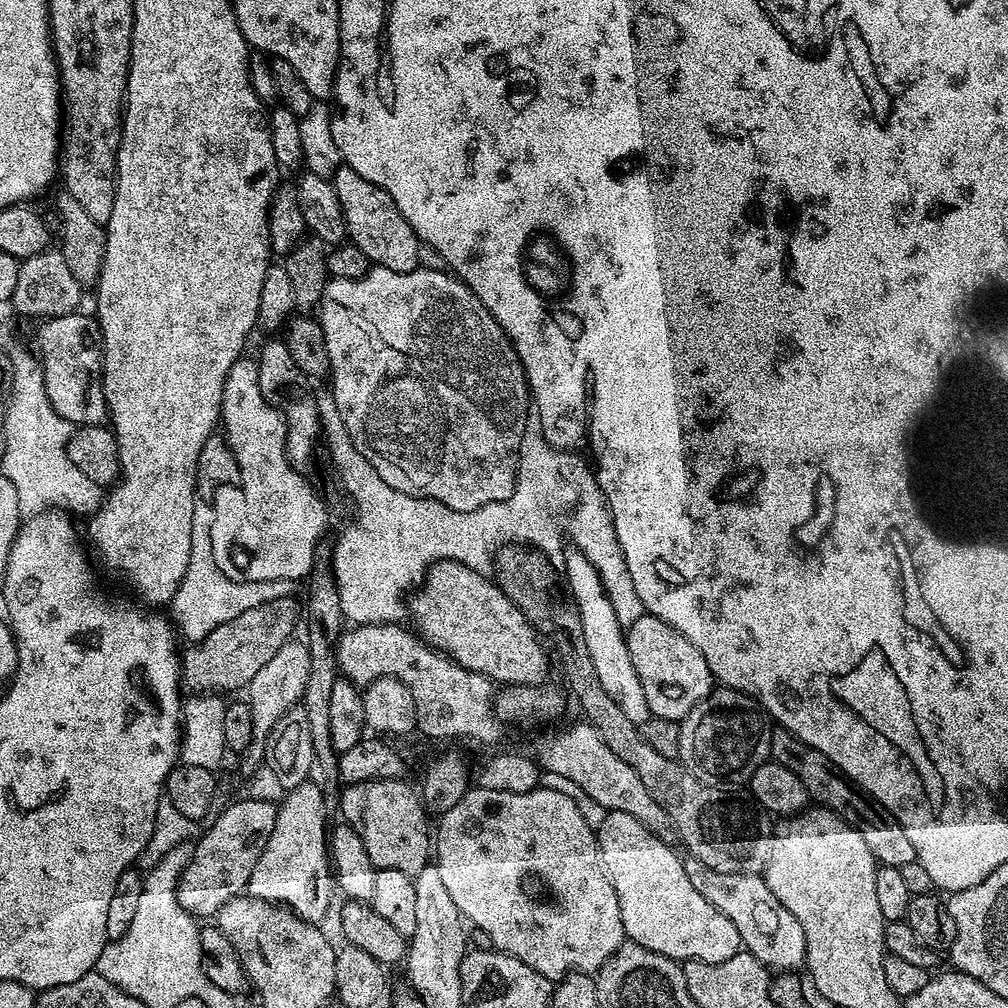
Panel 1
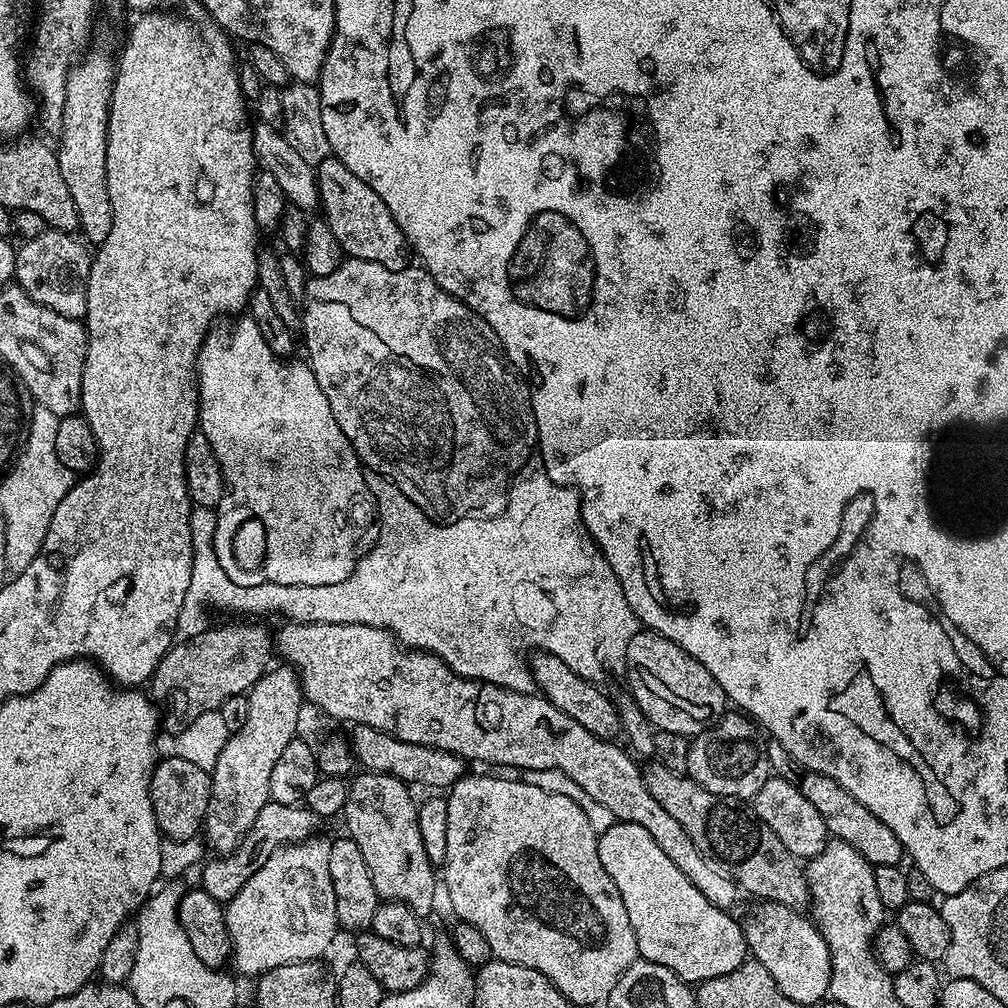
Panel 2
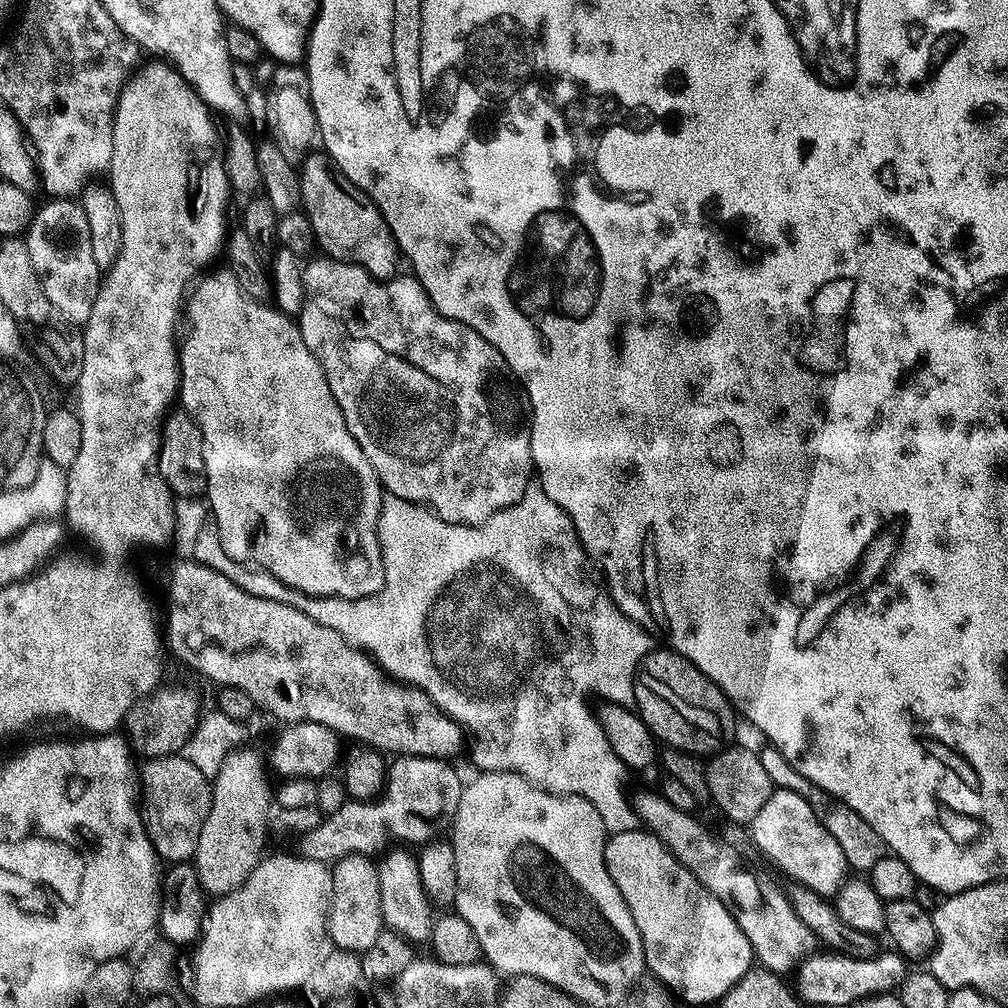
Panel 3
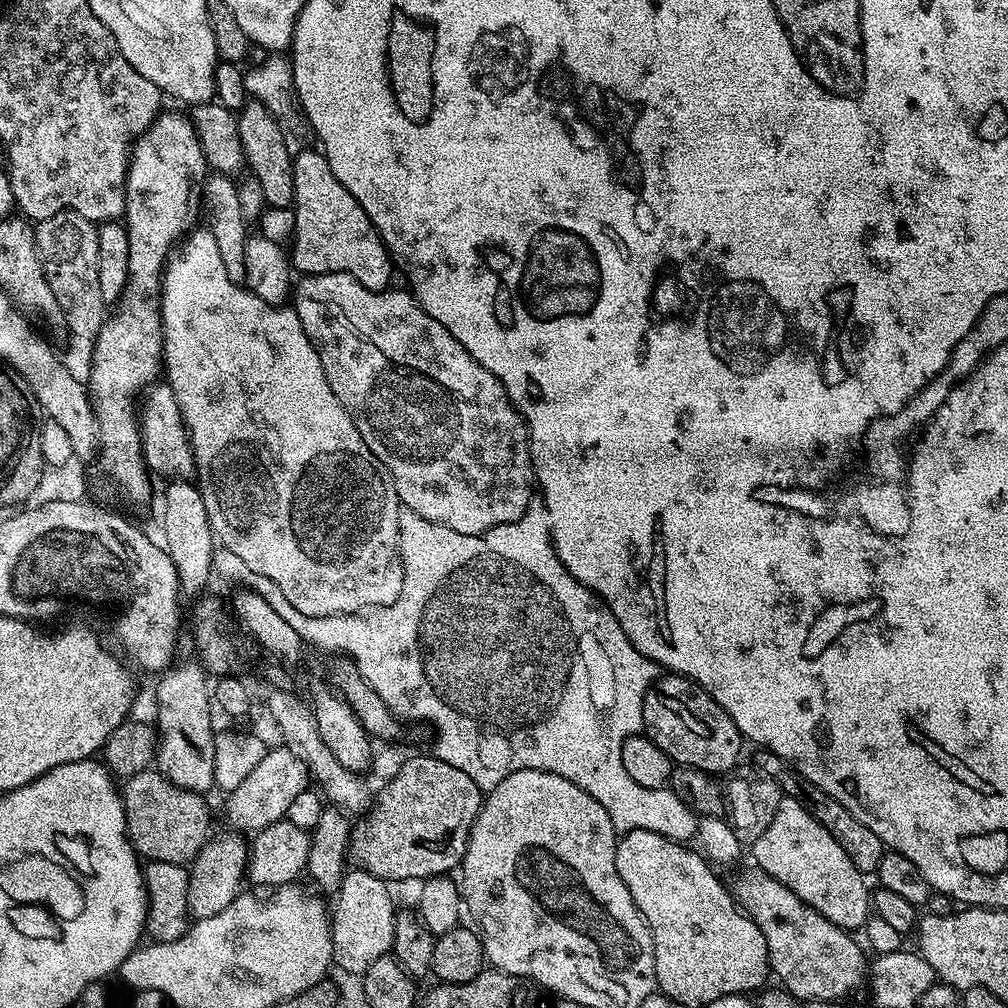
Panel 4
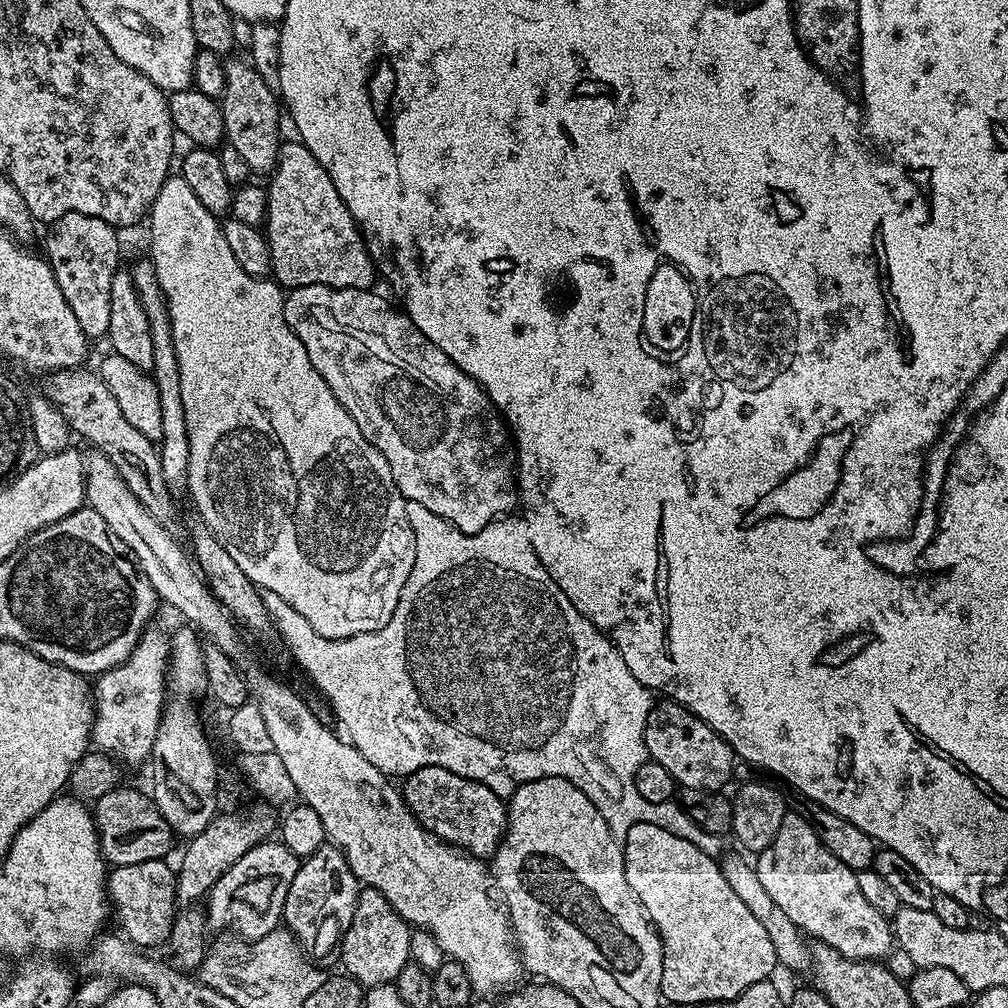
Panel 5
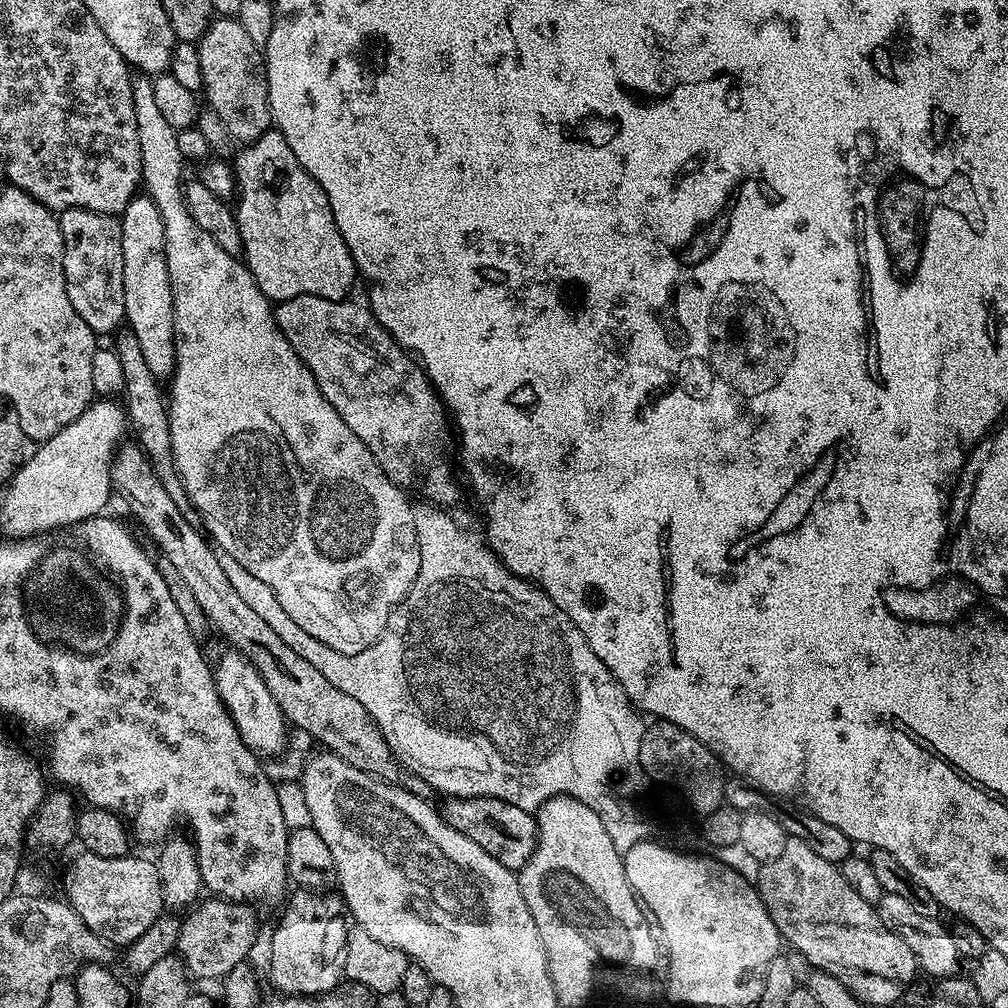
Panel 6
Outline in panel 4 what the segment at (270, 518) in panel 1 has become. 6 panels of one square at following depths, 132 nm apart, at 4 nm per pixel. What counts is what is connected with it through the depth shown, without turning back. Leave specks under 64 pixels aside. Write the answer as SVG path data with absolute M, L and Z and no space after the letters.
M204 226L187 233L178 251L169 259L164 269L159 298L160 322L164 333L162 368L166 373L166 382L174 390L174 398L180 407L184 425L188 427L188 439L192 441L192 453L196 463L195 479L206 506L212 535L218 541L219 547L238 554L238 558L242 558L242 562L246 562L246 566L250 566L254 574L266 574L266 578L270 578L270 582L276 583L282 589L282 594L286 594L286 602L290 602L294 610L302 610L302 614L307 616L356 614L361 610L385 608L396 601L402 590L404 573L399 555L395 551L386 553L384 573L380 573L380 568L376 565L376 555L380 552L380 528L372 521L371 510L360 505L367 502L368 495L372 492L372 484L379 482L381 465L366 446L366 442L362 442L362 434L358 434L358 426L354 426L342 402L334 398L334 390L330 390L330 382L326 382L320 356L310 342L306 330L302 330L302 322L295 307L270 307L247 287L235 284L230 274L226 274L222 254L214 244L214 234L210 234Z

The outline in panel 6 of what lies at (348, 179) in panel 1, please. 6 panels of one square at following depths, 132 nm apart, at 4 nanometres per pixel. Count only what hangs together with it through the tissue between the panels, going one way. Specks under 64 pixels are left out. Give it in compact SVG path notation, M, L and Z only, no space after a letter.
M278 130L263 132L258 139L245 143L237 151L234 157L234 171L236 173L236 190L238 193L238 199L234 204L234 213L236 215L238 230L241 231L241 240L244 242L242 260L243 263L247 264L248 272L262 290L262 294L273 302L298 298L299 296L317 296L318 298L326 298L327 300L345 299L349 295L347 292L351 290L352 283L358 280L356 263L346 246L346 242L342 238L342 234L338 230L338 226L334 222L334 214L330 210L330 202L326 198L322 186L306 171L302 166L302 162L298 162L298 158L294 158L294 150L290 150L290 142L286 142L286 138Z

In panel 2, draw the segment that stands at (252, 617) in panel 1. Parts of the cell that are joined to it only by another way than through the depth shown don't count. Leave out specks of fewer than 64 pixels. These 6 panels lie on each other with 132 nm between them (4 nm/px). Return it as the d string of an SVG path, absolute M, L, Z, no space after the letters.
M226 624L222 628L205 627L203 632L197 632L173 643L168 653L158 662L156 672L150 681L150 696L157 705L162 706L162 724L169 728L172 734L181 732L198 714L215 712L226 702L226 698L243 696L249 688L254 687L261 676L268 671L270 661L274 656L274 636L260 624Z

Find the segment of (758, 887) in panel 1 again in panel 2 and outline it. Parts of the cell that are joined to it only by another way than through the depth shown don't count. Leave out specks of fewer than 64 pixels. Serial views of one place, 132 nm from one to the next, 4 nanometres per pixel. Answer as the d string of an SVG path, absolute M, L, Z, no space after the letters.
M760 902L743 921L744 937L751 959L762 962L770 970L770 978L778 982L778 990L801 1006L819 1005L828 996L832 959L830 950L807 915L790 910L781 904Z

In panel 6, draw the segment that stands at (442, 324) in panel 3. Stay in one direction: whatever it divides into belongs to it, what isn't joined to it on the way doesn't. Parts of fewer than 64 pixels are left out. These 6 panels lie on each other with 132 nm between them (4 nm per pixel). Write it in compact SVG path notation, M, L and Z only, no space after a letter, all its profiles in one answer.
M299 296L298 298L290 298L289 300L282 300L279 301L275 305L274 311L276 313L276 324L280 329L282 330L282 334L287 338L287 340L290 342L290 346L294 346L294 350L298 353L298 355L302 358L302 362L304 365L311 370L311 372L314 374L314 378L318 382L318 386L322 390L322 394L324 397L327 398L327 400L330 402L330 406L334 406L334 410L338 410L338 414L342 414L342 422L346 422L346 426L350 426L350 430L354 430L354 434L358 434L358 438L365 444L365 446L368 447L370 450L370 454L374 454L374 458L379 462L379 464L382 466L382 470L384 473L386 473L387 476L392 479L396 484L400 485L401 488L408 490L412 488L417 488L418 491L421 492L422 495L425 496L425 501L431 502L433 505L436 506L448 506L444 504L452 504L455 502L456 499L460 496L460 488L458 485L456 485L456 476L454 473L452 473L452 464L450 461L448 461L448 432L450 436L450 416L449 413L446 411L444 406L444 401L441 400L439 392L436 391L435 388L432 387L432 381L429 380L428 375L425 374L418 366L417 363L413 360L413 362L410 360L412 359L409 356L409 353L406 351L404 347L400 345L400 343L397 342L396 339L392 337L391 334L388 333L385 328L380 325L376 317L372 315L371 311L367 307L364 308L360 304L348 304L349 301L347 299L343 300L327 300L326 298L318 298L317 296Z

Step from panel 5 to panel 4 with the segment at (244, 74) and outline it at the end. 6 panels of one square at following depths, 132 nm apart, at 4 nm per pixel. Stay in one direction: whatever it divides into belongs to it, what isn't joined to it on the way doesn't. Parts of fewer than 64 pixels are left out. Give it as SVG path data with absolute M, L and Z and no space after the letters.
M255 98L249 99L243 108L239 109L236 121L238 134L242 138L244 162L251 179L262 186L262 194L266 194L266 205L269 208L293 207L294 198L294 153L286 150L286 138L282 134L282 126L270 114L264 103Z

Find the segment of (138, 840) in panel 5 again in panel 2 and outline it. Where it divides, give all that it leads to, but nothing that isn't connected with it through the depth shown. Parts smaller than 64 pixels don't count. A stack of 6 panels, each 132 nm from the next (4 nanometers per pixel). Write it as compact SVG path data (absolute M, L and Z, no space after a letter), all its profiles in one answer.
M169 754L165 760L157 759L150 778L150 802L161 833L169 840L195 837L203 829L211 789L211 775L202 766L194 766L194 762L186 762L186 758L175 754Z

